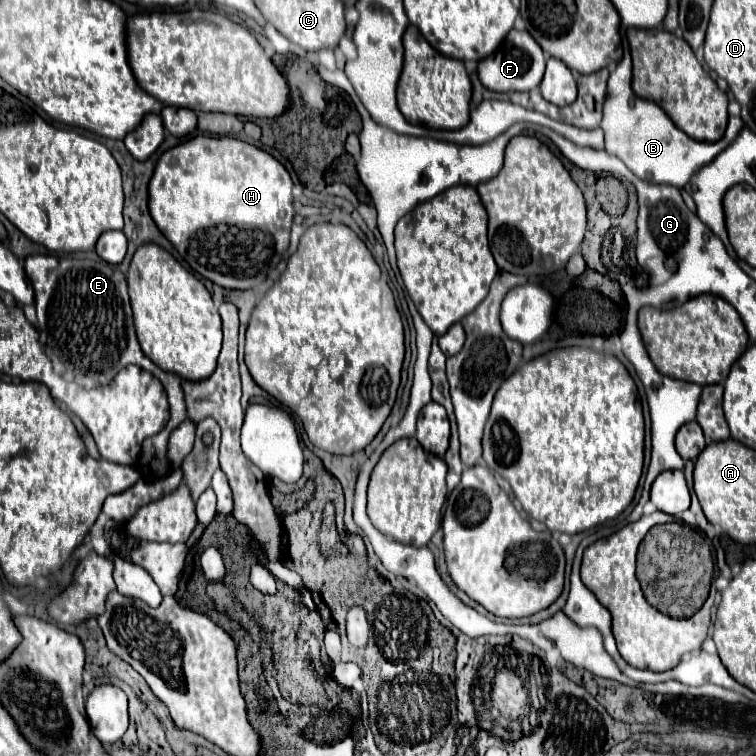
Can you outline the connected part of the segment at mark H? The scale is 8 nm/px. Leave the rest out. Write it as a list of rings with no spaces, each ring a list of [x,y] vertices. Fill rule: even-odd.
[[[196,135],[168,151],[164,151],[156,163],[154,175],[148,183],[148,211],[156,223],[156,227],[162,231],[162,235],[174,245],[174,249],[180,253],[180,257],[204,279],[226,287],[226,289],[252,289],[254,285],[262,283],[266,279],[266,273],[276,269],[276,265],[280,263],[284,251],[288,249],[290,243],[290,225],[292,225],[292,217],[294,217],[294,209],[292,209],[292,179],[288,175],[288,171],[284,169],[284,165],[280,161],[276,161],[270,153],[248,145],[240,139],[234,137],[208,137],[208,135]]]

